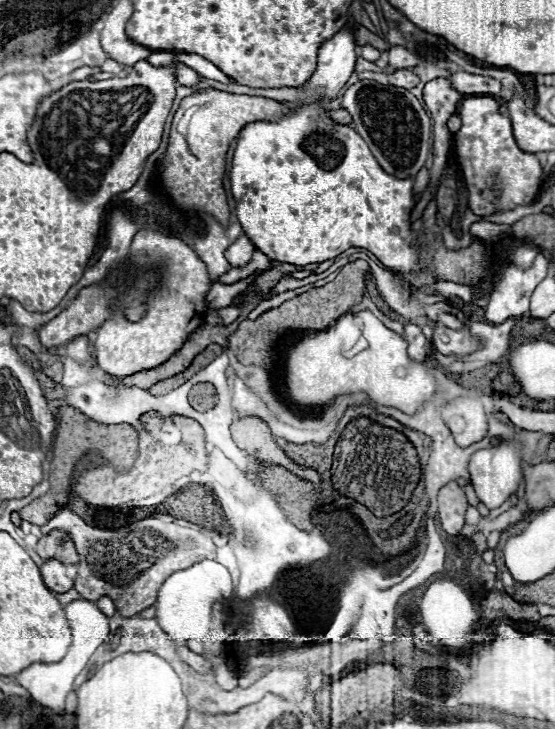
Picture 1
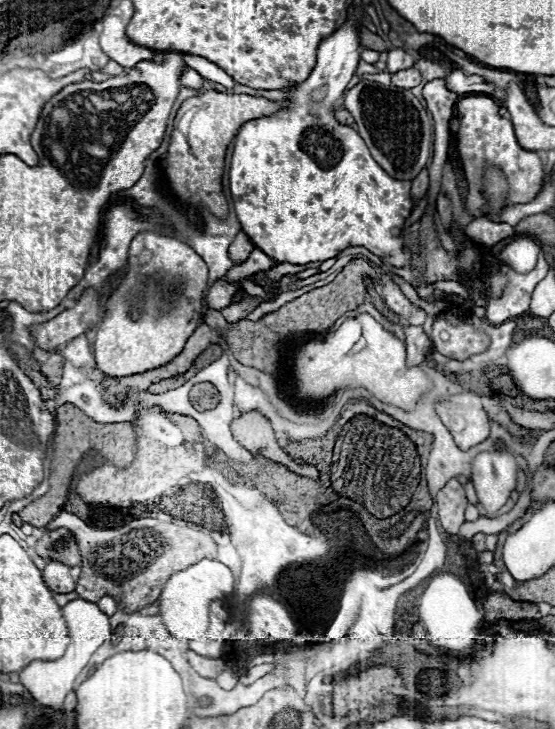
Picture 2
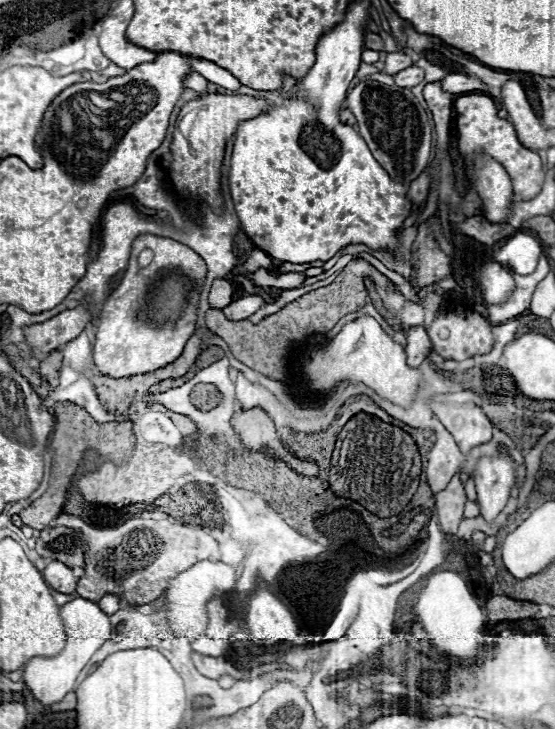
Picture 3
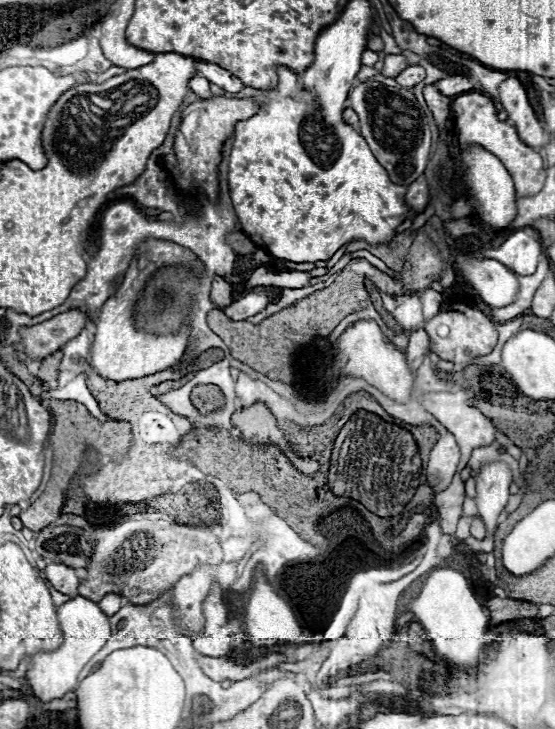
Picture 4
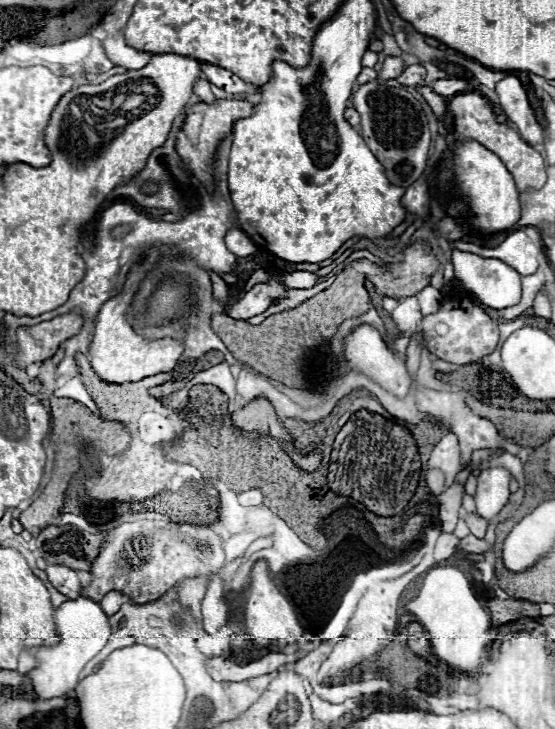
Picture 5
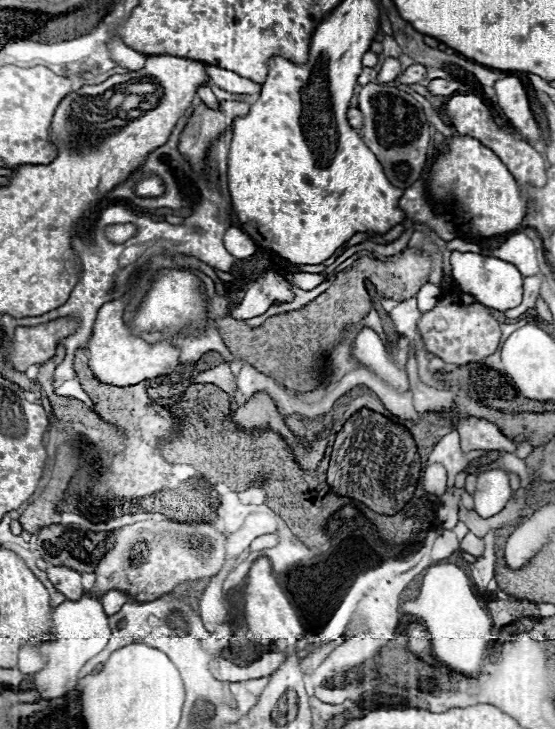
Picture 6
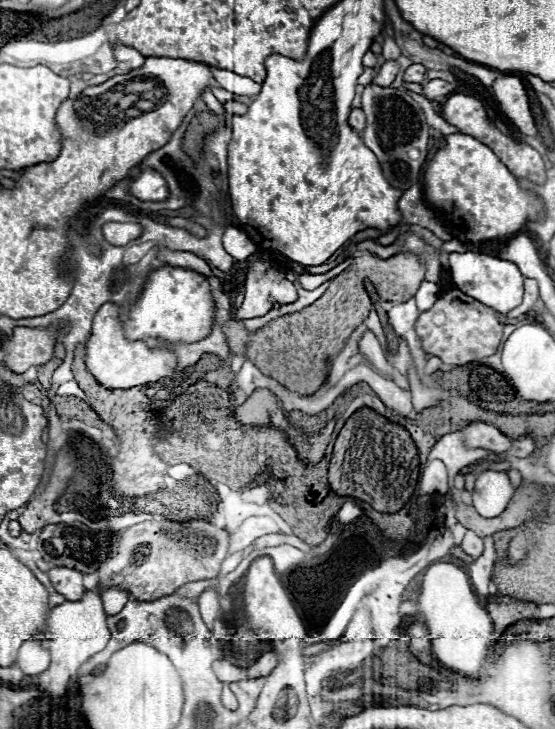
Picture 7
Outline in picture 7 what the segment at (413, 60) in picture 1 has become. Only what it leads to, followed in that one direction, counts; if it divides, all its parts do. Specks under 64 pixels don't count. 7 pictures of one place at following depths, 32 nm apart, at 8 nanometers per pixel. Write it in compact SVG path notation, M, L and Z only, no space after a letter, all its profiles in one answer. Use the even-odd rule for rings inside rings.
M386 60L386 62L382 64L382 68L380 68L378 76L374 78L374 84L378 84L378 86L386 88L386 86L390 86L390 84L394 82L396 74L398 74L398 64L396 64L394 60Z

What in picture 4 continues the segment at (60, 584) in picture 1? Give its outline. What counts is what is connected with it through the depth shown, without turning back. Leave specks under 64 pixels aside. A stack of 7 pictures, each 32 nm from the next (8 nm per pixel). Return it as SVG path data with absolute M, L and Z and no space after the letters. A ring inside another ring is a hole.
M48 564L44 568L48 582L62 594L66 596L78 596L78 584L80 580L74 574L74 568L68 568L64 564Z

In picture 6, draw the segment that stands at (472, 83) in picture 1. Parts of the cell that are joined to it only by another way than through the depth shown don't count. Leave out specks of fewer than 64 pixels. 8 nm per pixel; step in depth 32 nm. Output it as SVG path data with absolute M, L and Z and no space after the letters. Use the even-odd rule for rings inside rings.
M436 78L436 80L430 80L428 82L428 92L432 96L452 96L454 92L458 92L460 86L462 86L460 82L450 82L450 80Z

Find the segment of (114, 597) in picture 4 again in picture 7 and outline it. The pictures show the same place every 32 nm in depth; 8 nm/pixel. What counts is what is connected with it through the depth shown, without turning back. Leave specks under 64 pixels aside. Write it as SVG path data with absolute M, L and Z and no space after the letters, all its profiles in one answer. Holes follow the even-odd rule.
M114 586L114 588L108 588L102 592L102 602L104 602L106 614L120 612L128 600L130 600L130 592L120 586Z

